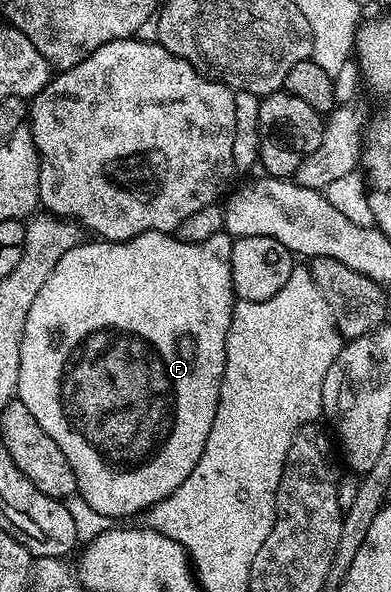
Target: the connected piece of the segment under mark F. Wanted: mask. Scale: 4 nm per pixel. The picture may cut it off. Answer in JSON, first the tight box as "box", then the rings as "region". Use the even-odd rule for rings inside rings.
{"box":[16,231,234,521],"region":[[[147,231],[124,243],[111,241],[81,242],[80,246],[70,249],[54,265],[54,273],[46,277],[30,313],[26,316],[26,329],[20,342],[20,368],[16,393],[18,402],[30,409],[34,421],[46,429],[50,441],[62,449],[70,469],[74,469],[76,489],[81,497],[100,515],[109,521],[124,521],[127,515],[147,512],[158,501],[170,497],[186,477],[190,469],[198,465],[202,449],[206,449],[206,437],[210,437],[210,425],[214,425],[214,413],[218,409],[220,382],[226,361],[226,337],[232,320],[234,292],[232,290],[232,245],[233,236],[221,233],[206,237],[201,243],[183,243],[175,234],[163,231]]]}

